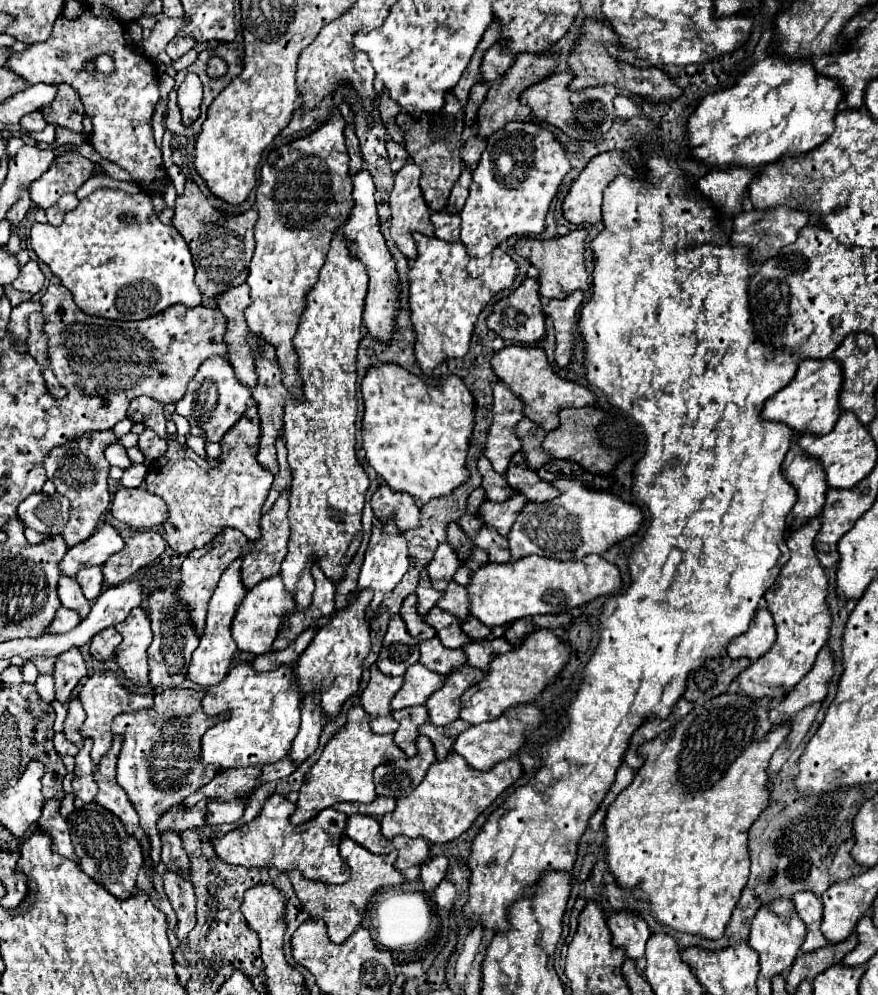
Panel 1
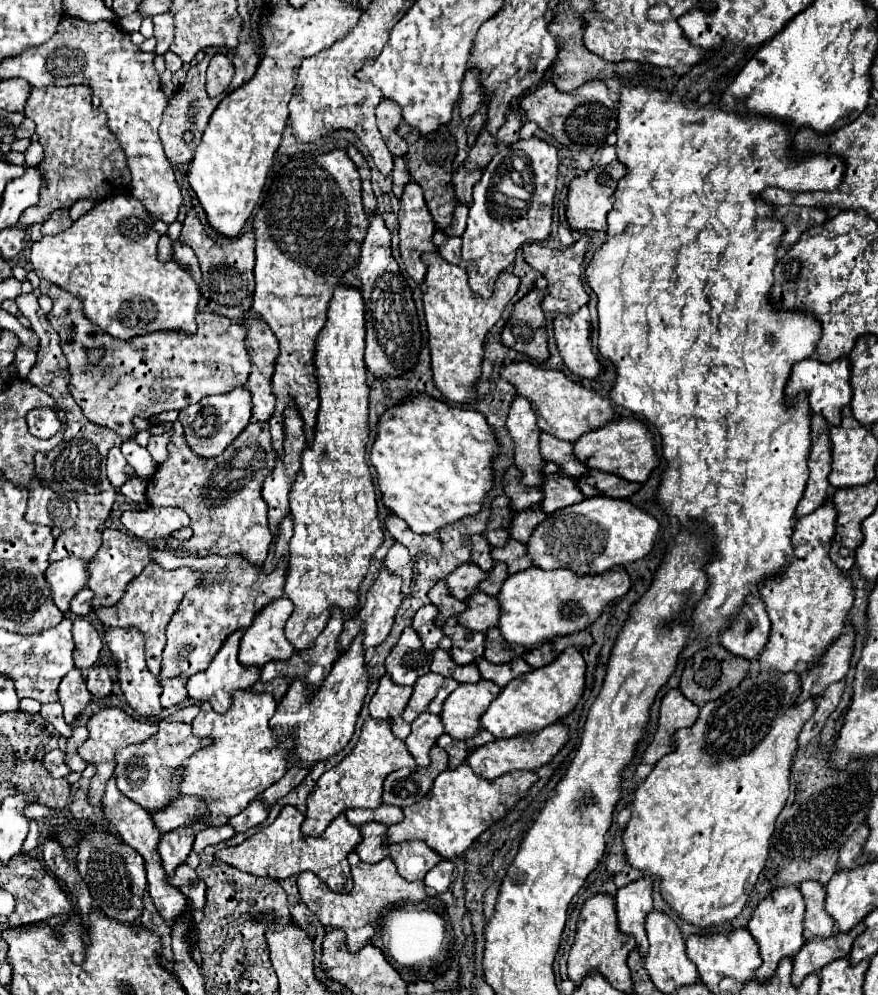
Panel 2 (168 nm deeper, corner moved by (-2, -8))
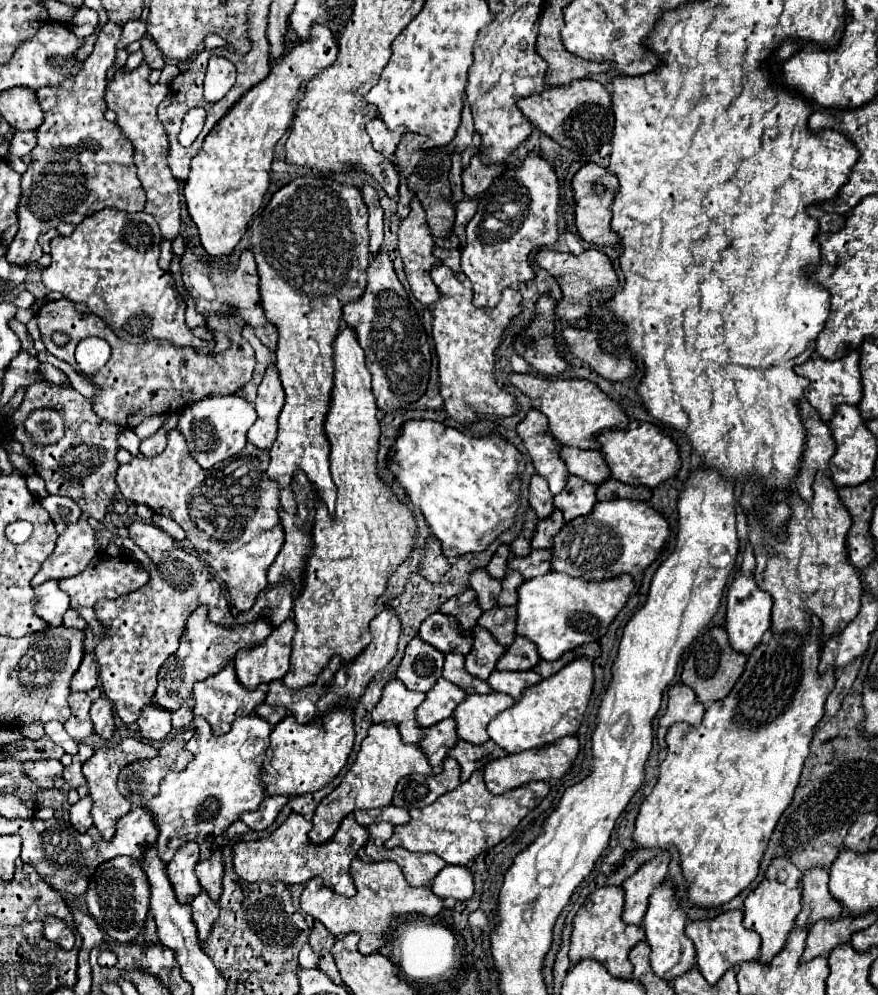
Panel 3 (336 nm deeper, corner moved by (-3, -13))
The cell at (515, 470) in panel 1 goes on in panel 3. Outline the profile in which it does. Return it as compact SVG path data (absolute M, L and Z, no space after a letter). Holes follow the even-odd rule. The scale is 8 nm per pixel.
M568 475L566 487L554 497L554 507L562 511L564 521L572 521L592 511L596 503L596 485Z

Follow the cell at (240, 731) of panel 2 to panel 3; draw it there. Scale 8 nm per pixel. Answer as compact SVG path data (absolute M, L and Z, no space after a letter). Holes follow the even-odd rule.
M258 715L238 717L226 735L214 735L206 719L194 719L194 737L186 743L186 749L194 753L194 759L188 763L184 771L168 773L160 783L160 793L146 803L146 809L152 811L152 815L158 821L160 835L156 841L156 849L160 851L160 859L164 859L164 863L168 863L176 853L176 847L180 847L180 843L186 841L196 841L200 845L200 857L208 859L208 849L212 847L214 839L222 835L230 827L230 823L238 821L242 813L256 811L260 807L260 803L266 797L266 787L262 783L262 763L266 749L270 745L270 731L272 725Z

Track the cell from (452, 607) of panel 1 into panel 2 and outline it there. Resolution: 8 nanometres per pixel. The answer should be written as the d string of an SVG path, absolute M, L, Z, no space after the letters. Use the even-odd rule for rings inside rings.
M477 592L467 600L467 610L459 614L459 622L475 632L487 632L499 622L499 600Z

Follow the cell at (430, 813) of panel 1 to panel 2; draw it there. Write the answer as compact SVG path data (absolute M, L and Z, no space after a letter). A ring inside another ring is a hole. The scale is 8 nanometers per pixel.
M461 764L457 770L445 770L437 776L431 792L425 798L403 810L405 820L389 826L387 844L421 840L443 858L455 858L463 854L479 834L483 834L487 828L491 828L507 814L509 806L503 802L507 794L521 792L521 800L523 800L535 782L537 782L537 774L523 770L499 776L497 780L483 780L475 776L469 764Z

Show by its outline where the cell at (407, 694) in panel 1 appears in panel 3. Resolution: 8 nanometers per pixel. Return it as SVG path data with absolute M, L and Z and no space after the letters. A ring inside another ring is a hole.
M440 677L436 685L426 693L424 703L416 709L416 721L420 727L430 727L452 715L456 705L466 697L466 693L454 683Z

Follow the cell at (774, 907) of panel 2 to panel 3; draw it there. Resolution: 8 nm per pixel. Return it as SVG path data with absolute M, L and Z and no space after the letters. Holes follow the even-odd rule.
M774 859L766 871L764 881L744 901L744 927L762 937L760 963L768 965L786 945L788 935L794 931L796 915L802 909L802 871L788 863L788 859Z

